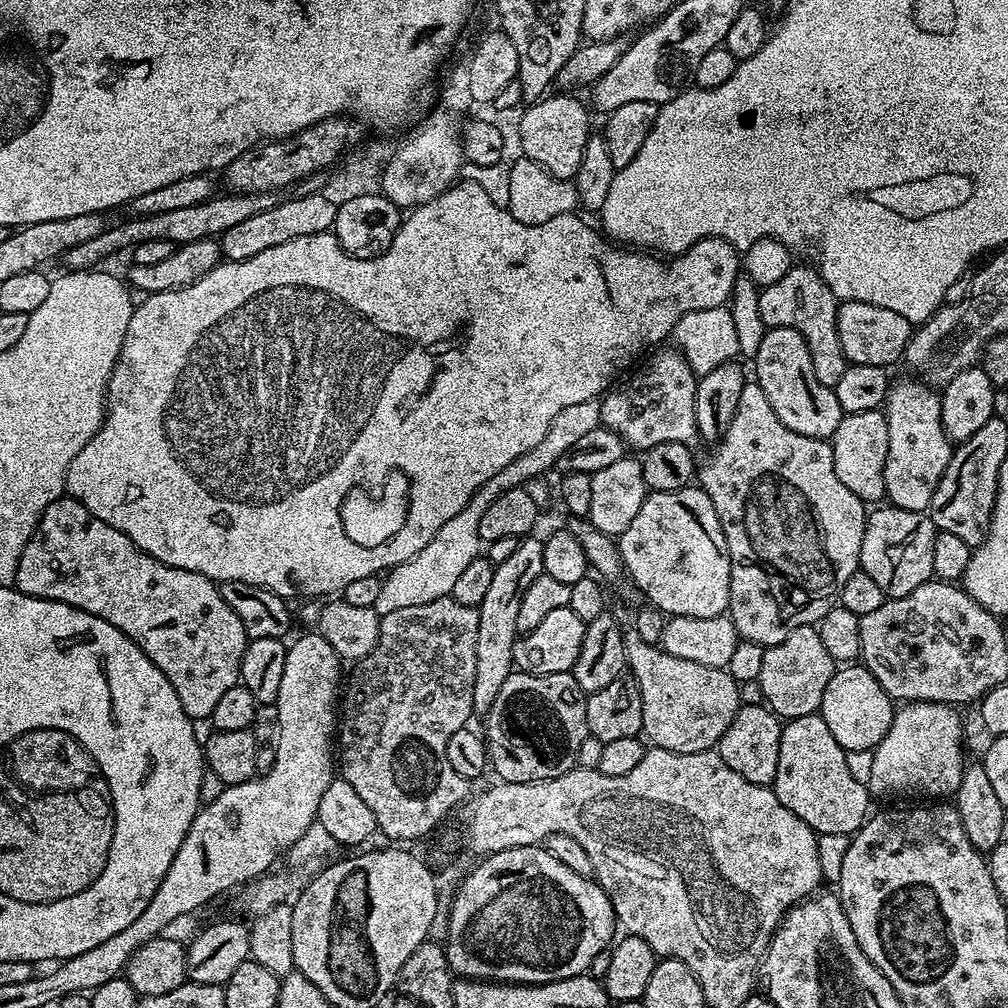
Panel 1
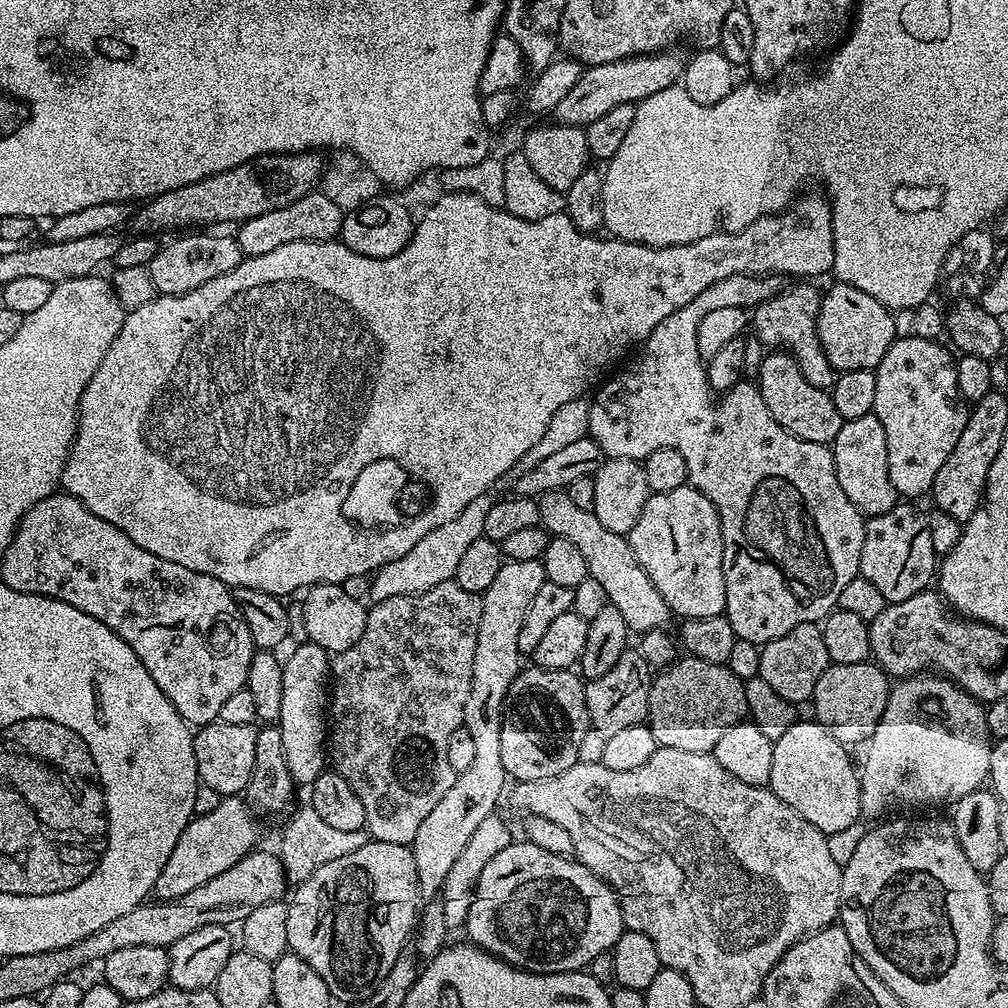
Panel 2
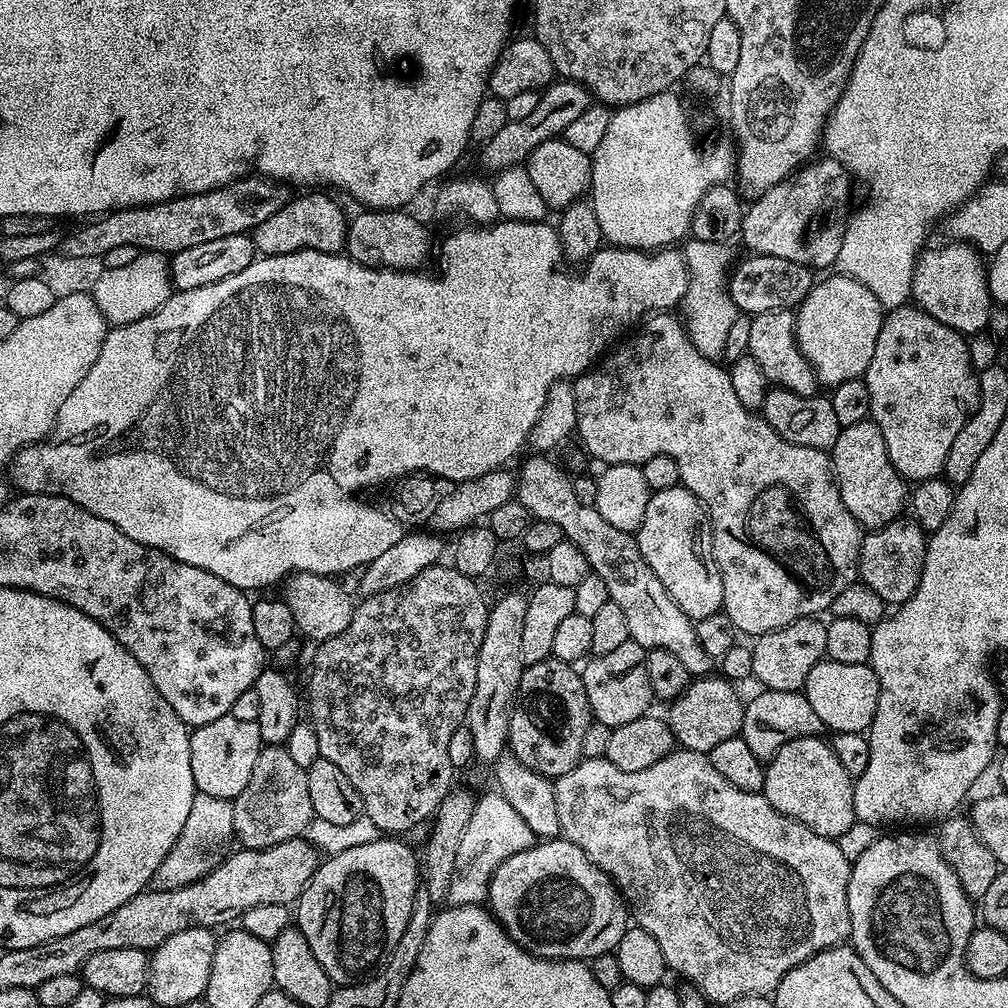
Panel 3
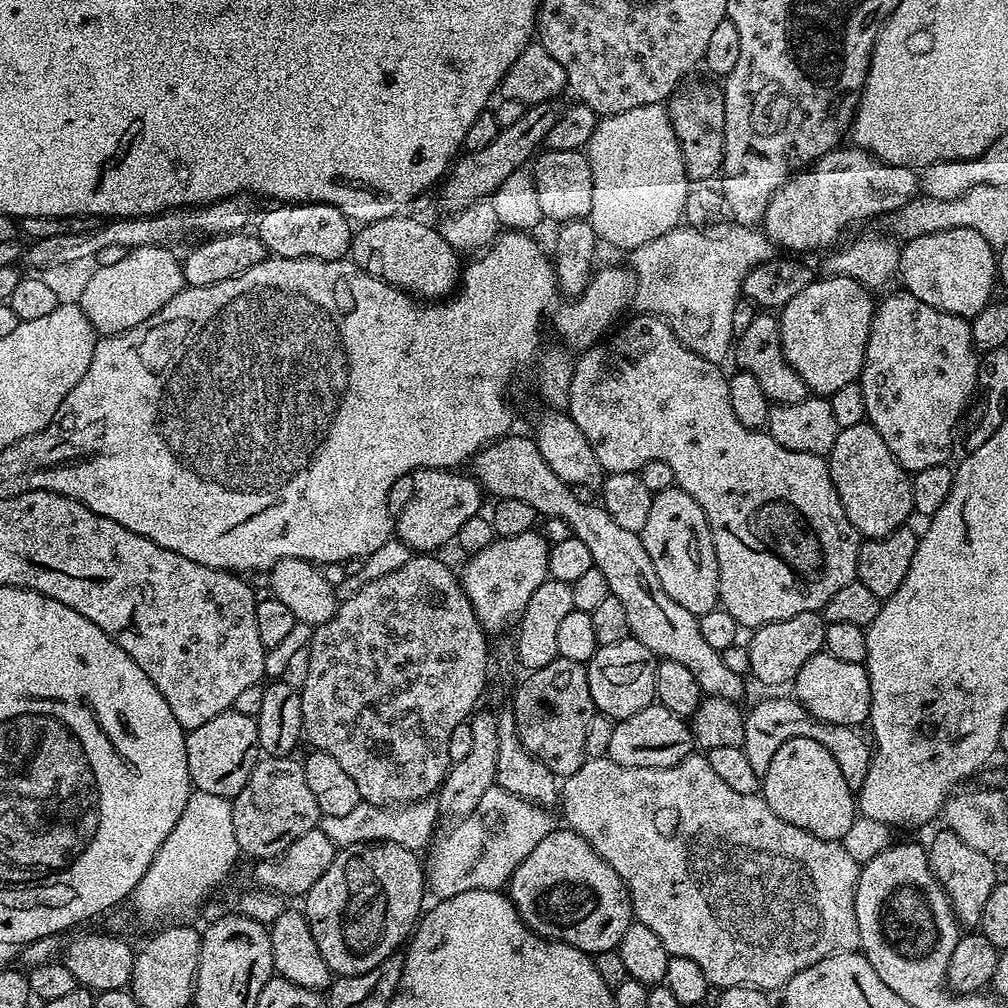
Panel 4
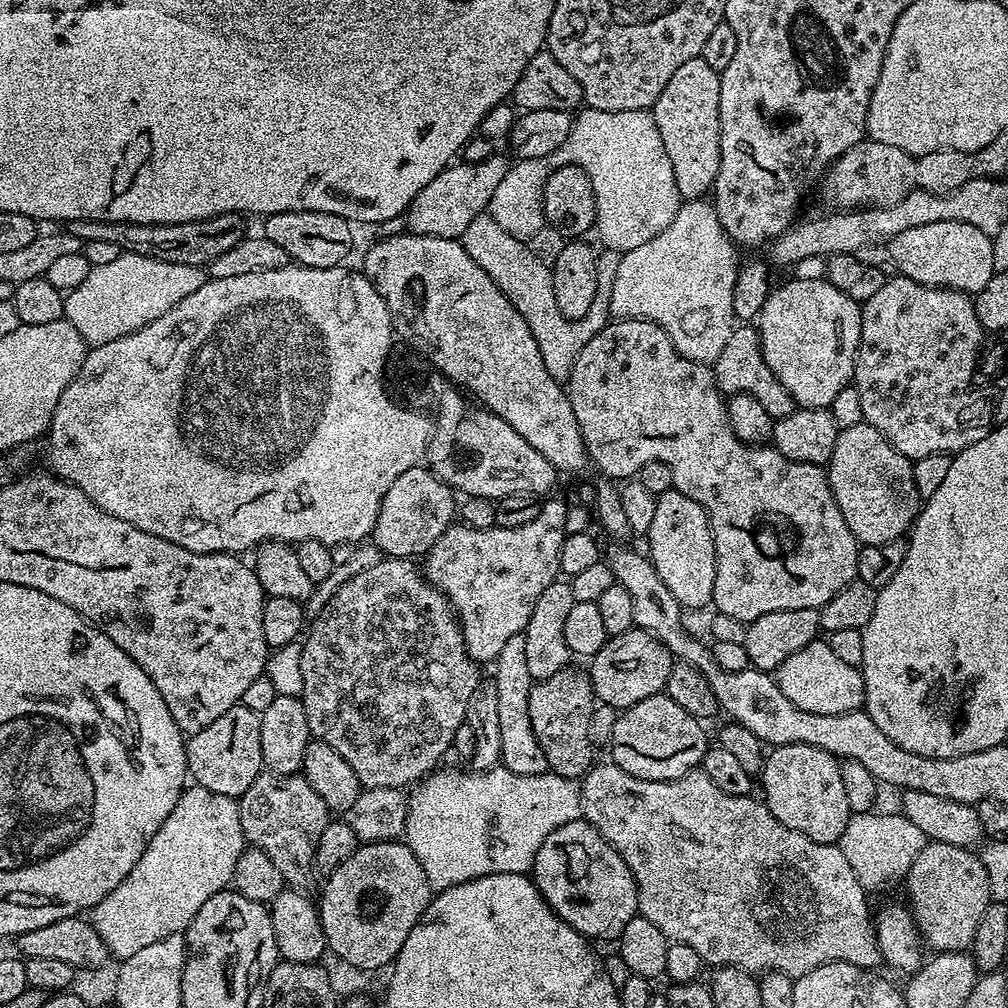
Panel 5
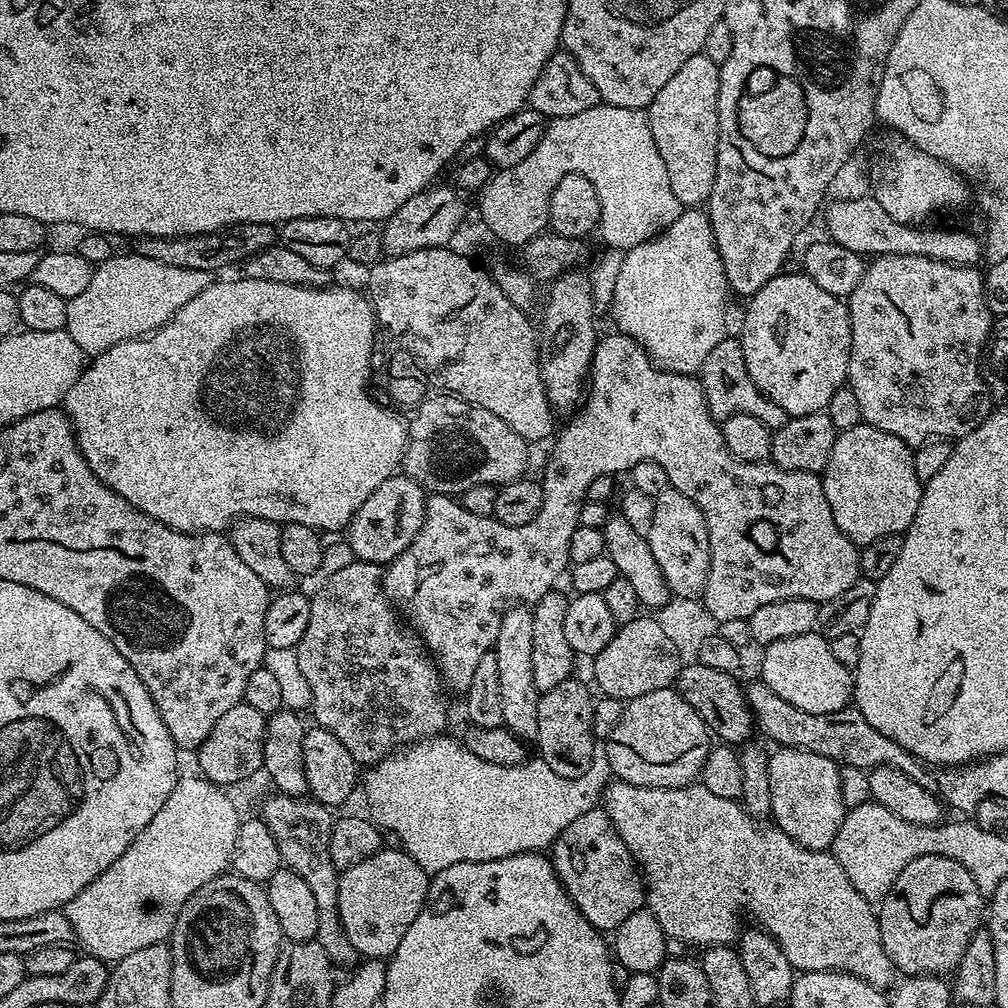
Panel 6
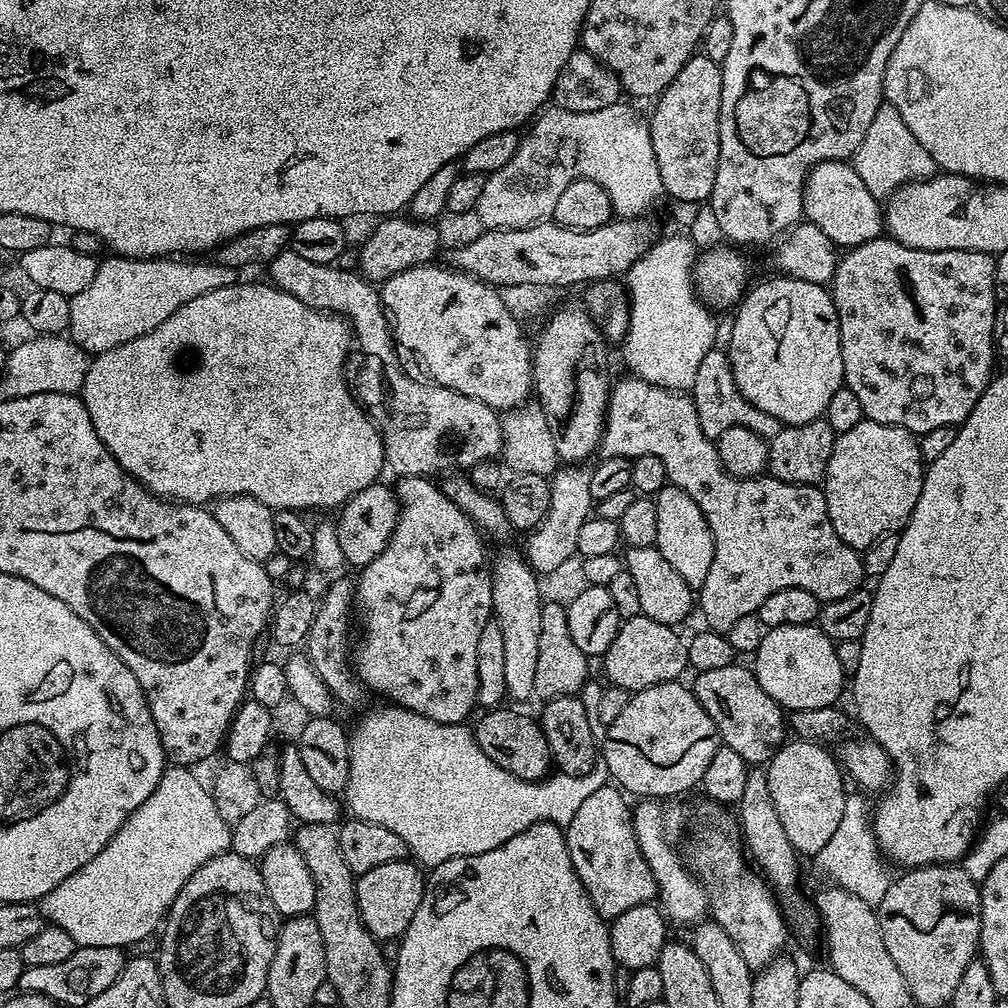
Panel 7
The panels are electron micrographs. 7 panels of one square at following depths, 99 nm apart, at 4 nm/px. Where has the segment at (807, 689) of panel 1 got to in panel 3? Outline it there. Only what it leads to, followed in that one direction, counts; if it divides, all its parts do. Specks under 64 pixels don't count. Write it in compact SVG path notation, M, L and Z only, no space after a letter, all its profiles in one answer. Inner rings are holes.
M803 616L801 620L790 622L773 632L755 637L751 645L754 654L755 683L767 690L786 690L799 692L814 666L825 659L827 623L816 616Z

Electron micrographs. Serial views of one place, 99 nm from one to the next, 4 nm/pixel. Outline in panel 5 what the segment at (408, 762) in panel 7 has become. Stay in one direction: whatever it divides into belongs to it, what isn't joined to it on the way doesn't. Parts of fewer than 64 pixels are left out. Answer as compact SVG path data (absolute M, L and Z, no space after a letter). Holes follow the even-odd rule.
M503 766L494 767L489 772L467 771L459 772L456 768L448 768L445 772L437 770L419 781L411 789L411 792L413 791L412 794L410 792L410 795L407 797L408 813L405 815L405 826L402 836L407 843L408 849L414 854L414 858L418 858L422 870L426 870L426 878L432 883L433 889L439 890L441 888L449 888L450 886L458 886L462 882L470 882L490 874L527 873L538 854L538 846L542 846L542 842L546 842L546 838L550 838L550 834L554 834L554 830L558 830L558 826L566 826L566 822L574 822L581 819L580 784L575 779L560 776L551 770L542 774L534 774L533 776L523 776L522 774L514 774Z

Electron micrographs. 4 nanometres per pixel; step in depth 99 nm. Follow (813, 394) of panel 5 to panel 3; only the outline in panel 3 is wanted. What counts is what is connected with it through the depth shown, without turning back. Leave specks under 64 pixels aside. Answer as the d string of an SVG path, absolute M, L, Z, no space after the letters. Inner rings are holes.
M843 274L817 279L810 294L795 309L796 340L810 364L814 366L820 383L835 386L842 382L861 379L874 358L874 342L884 325L886 310L854 278Z

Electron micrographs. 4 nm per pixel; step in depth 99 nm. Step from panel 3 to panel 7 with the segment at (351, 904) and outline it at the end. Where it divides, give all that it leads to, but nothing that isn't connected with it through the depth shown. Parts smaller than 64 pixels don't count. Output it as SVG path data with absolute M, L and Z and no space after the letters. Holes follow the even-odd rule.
M411 859L386 862L356 876L356 901L360 917L374 939L385 942L403 937L414 914L418 914L425 883L425 873Z

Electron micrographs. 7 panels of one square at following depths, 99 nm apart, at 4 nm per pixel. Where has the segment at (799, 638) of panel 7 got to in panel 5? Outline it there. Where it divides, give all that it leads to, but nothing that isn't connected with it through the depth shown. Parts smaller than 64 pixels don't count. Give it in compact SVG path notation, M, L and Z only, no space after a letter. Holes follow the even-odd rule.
M827 639L811 640L802 650L797 650L778 666L774 673L778 690L810 714L846 714L864 708L864 673L860 668L841 662L830 650Z

